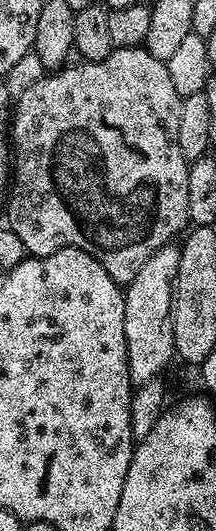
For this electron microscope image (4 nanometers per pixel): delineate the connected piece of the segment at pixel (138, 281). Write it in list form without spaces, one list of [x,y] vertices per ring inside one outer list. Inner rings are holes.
[[[168,243],[141,266],[124,291],[125,348],[129,360],[129,376],[136,387],[162,375],[162,370],[170,364],[171,358],[173,362],[176,357],[171,304],[179,263],[179,246]]]

